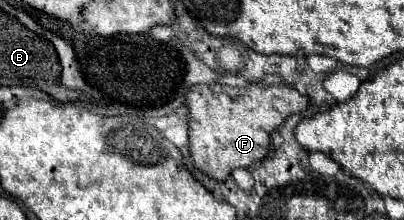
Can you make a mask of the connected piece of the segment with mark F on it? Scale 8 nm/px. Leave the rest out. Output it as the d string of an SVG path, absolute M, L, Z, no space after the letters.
M220 83L198 85L188 95L190 149L196 169L216 181L226 181L238 167L260 165L272 153L272 133L294 113L310 107L310 97L290 85L228 87Z

